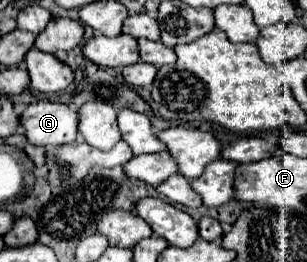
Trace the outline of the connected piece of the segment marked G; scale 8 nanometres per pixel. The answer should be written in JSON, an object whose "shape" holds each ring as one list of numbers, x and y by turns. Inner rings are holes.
{"shape":[[38,101,20,117,26,137,34,145,66,145,78,135,78,109,66,103]]}

